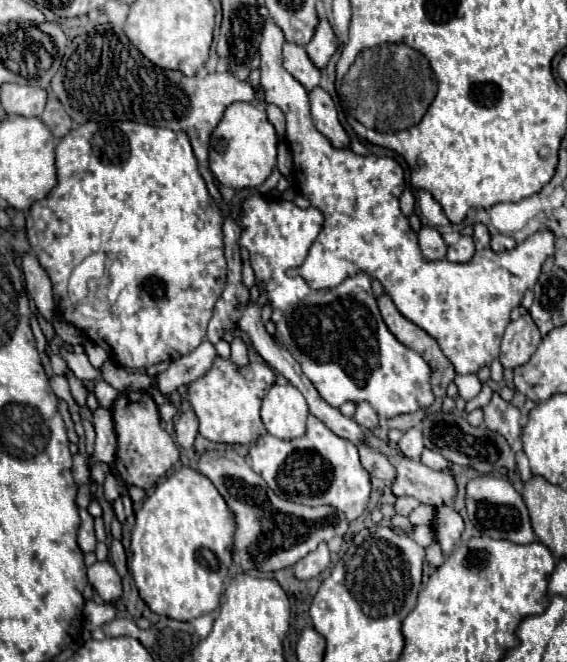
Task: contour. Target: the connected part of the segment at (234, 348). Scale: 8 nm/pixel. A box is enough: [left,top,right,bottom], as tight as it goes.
[231,338,249,366]

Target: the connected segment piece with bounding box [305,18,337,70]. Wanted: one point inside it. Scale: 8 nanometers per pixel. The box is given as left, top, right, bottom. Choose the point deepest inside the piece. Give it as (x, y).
(320, 49)

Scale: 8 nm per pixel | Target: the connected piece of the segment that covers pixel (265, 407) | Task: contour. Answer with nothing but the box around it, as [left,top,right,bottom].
[261,382,309,438]

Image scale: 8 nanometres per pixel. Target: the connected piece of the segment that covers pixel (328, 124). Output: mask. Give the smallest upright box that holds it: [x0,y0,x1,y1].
[309,86,349,148]

